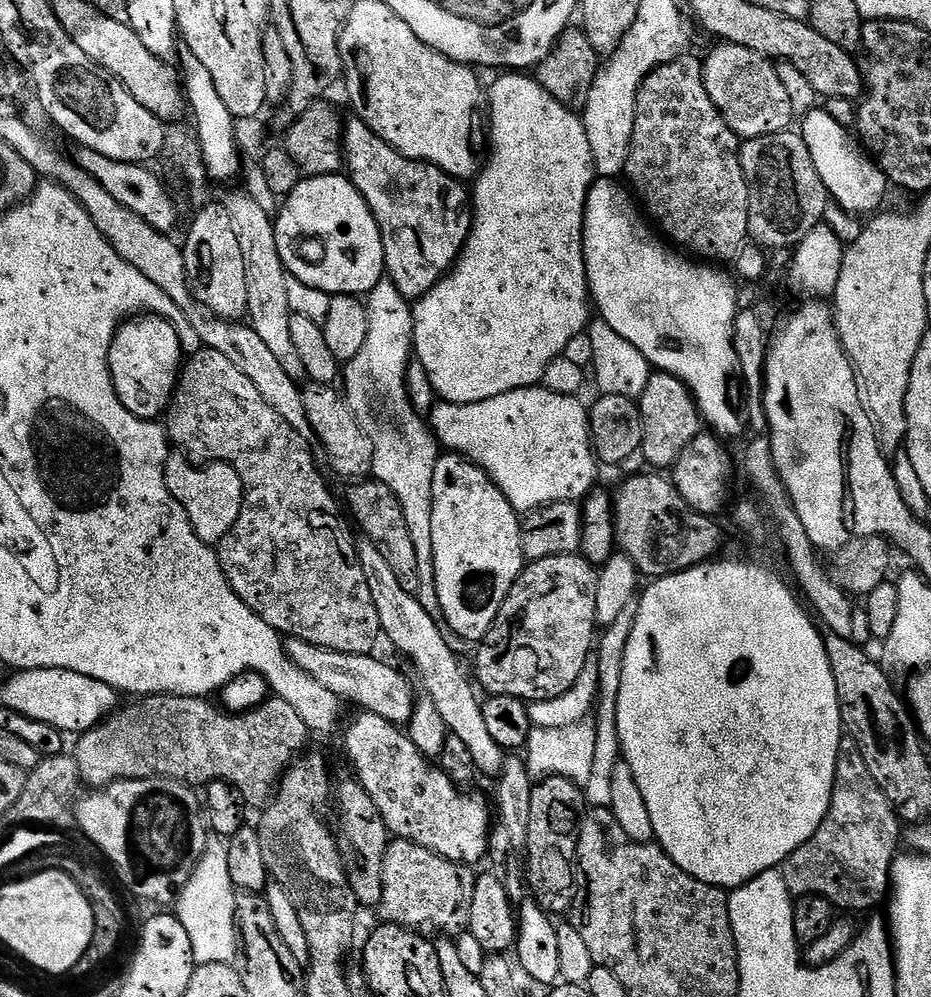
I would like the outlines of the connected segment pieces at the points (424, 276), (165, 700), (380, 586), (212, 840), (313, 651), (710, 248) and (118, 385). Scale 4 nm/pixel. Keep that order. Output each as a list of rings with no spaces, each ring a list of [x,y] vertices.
[[[345,119],[342,124],[346,175],[358,190],[358,194],[366,198],[366,206],[370,206],[378,222],[378,230],[382,234],[384,271],[387,279],[392,280],[394,286],[398,286],[398,294],[402,294],[410,302],[418,301],[442,277],[451,272],[464,243],[468,241],[473,219],[469,189],[455,176],[446,174],[438,166],[406,158],[398,150],[394,150],[394,146],[378,138],[378,134],[374,134],[374,130],[370,130],[364,120],[351,119]]]
[[[146,696],[125,706],[83,733],[74,749],[81,781],[89,789],[105,788],[119,780],[141,780],[164,776],[189,786],[207,786],[216,780],[233,784],[242,794],[245,805],[264,806],[271,801],[280,777],[305,751],[310,733],[306,722],[290,702],[269,698],[249,712],[225,712],[219,703],[202,696]]]
[[[369,540],[359,541],[358,555],[362,574],[366,574],[366,582],[370,582],[370,594],[374,594],[374,606],[378,606],[381,633],[402,655],[412,659],[412,664],[424,683],[423,691],[432,699],[434,706],[438,706],[438,714],[442,714],[442,722],[446,722],[449,733],[462,738],[462,743],[470,749],[477,773],[484,775],[485,772],[492,776],[491,778],[499,777],[504,769],[506,752],[494,742],[489,728],[486,727],[481,697],[476,697],[477,689],[473,681],[470,676],[468,681],[467,674],[460,669],[460,660],[448,645],[449,637],[442,631],[438,621],[430,618],[426,610],[422,610],[419,599],[413,593],[402,590],[398,574],[390,570],[386,558],[378,554],[378,550]]]
[[[215,834],[209,835],[206,850],[194,874],[190,874],[190,882],[186,882],[186,886],[174,901],[174,915],[182,922],[182,926],[186,926],[186,934],[190,934],[190,946],[194,950],[197,965],[235,965],[238,960],[238,941],[234,922],[238,889],[232,885],[227,853],[227,843]]]
[[[289,639],[286,647],[288,656],[298,667],[314,678],[314,682],[322,682],[322,686],[326,686],[330,694],[340,697],[341,701],[358,704],[359,709],[378,714],[378,718],[386,718],[386,722],[397,726],[406,726],[410,722],[417,693],[412,693],[411,682],[398,669],[376,660],[375,655],[342,654],[294,639]]]
[[[687,54],[671,60],[644,78],[638,90],[632,145],[623,171],[628,175],[627,183],[642,201],[643,211],[650,217],[651,223],[657,229],[660,227],[659,231],[677,249],[704,262],[732,262],[749,239],[747,207],[750,206],[750,198],[747,194],[747,178],[740,165],[742,140],[723,120],[714,102],[710,102],[701,61],[693,56]]]
[[[141,314],[124,321],[110,346],[108,365],[112,385],[126,410],[143,420],[156,420],[165,415],[176,381],[180,379],[182,355],[177,325],[163,316]]]

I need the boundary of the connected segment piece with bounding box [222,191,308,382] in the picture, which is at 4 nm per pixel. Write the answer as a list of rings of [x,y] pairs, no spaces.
[[[240,192],[223,197],[222,203],[230,214],[231,226],[238,238],[238,246],[242,249],[242,259],[246,262],[247,319],[258,338],[266,342],[266,347],[286,369],[286,374],[290,374],[290,378],[297,382],[307,381],[306,366],[302,366],[302,358],[298,355],[298,350],[294,350],[290,335],[290,318],[294,313],[290,306],[290,297],[286,295],[286,278],[289,274],[278,254],[278,238],[273,217],[268,216],[266,210],[262,210],[262,206],[258,206],[252,196]]]

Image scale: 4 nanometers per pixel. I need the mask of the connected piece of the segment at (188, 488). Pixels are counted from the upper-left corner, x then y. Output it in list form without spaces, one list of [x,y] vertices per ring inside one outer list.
[[[179,450],[169,451],[168,460],[164,463],[164,477],[170,494],[178,498],[178,506],[186,510],[186,518],[190,518],[190,526],[194,526],[194,534],[198,534],[202,542],[218,546],[222,538],[230,534],[234,522],[238,522],[238,514],[242,514],[242,502],[244,501],[242,478],[238,478],[238,474],[229,464],[214,463],[197,466]]]

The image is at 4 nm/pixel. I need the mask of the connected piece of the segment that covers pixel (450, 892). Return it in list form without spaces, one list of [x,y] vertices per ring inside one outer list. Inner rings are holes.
[[[393,839],[386,850],[382,870],[380,920],[432,934],[448,934],[453,928],[463,933],[470,922],[477,873],[471,867],[455,864],[409,840]]]

